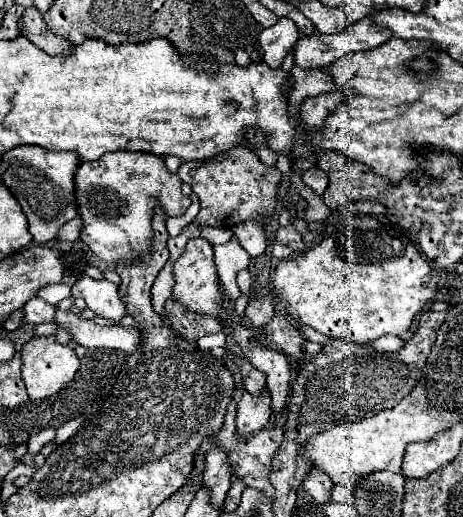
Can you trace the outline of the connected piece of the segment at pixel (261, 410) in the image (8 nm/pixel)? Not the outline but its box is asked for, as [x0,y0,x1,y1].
[235,390,271,442]

